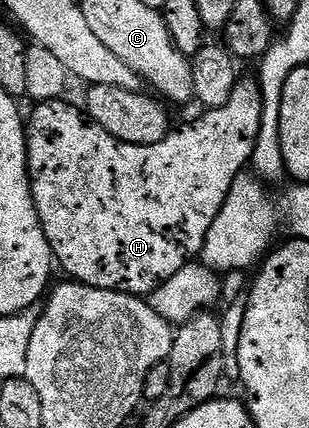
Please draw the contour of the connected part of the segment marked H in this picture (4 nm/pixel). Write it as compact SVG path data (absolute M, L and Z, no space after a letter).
M244 79L237 80L234 91L230 95L230 103L226 103L217 109L207 110L203 115L197 119L193 125L184 125L180 130L169 132L168 137L164 141L159 141L153 145L135 145L134 143L122 143L118 139L114 139L114 135L107 133L100 125L96 125L83 112L80 113L72 105L67 105L67 100L61 99L58 101L41 101L35 106L36 110L32 113L32 118L29 116L26 121L26 136L28 138L28 176L32 178L32 198L36 204L36 210L40 216L42 223L42 231L46 235L46 239L52 248L52 255L57 266L60 265L68 272L67 276L71 280L90 287L98 287L99 289L109 289L110 291L118 291L119 293L131 293L133 297L141 299L147 298L155 289L162 283L166 283L166 279L170 279L178 271L182 271L182 267L189 264L193 259L199 258L204 252L204 244L206 243L206 235L210 235L210 227L214 227L214 219L218 219L218 211L222 211L222 203L226 203L226 195L230 195L230 187L234 183L234 179L239 173L245 172L249 168L252 156L254 155L254 147L258 143L258 131L262 127L262 91L260 90L259 80L252 79L252 81L244 81Z

